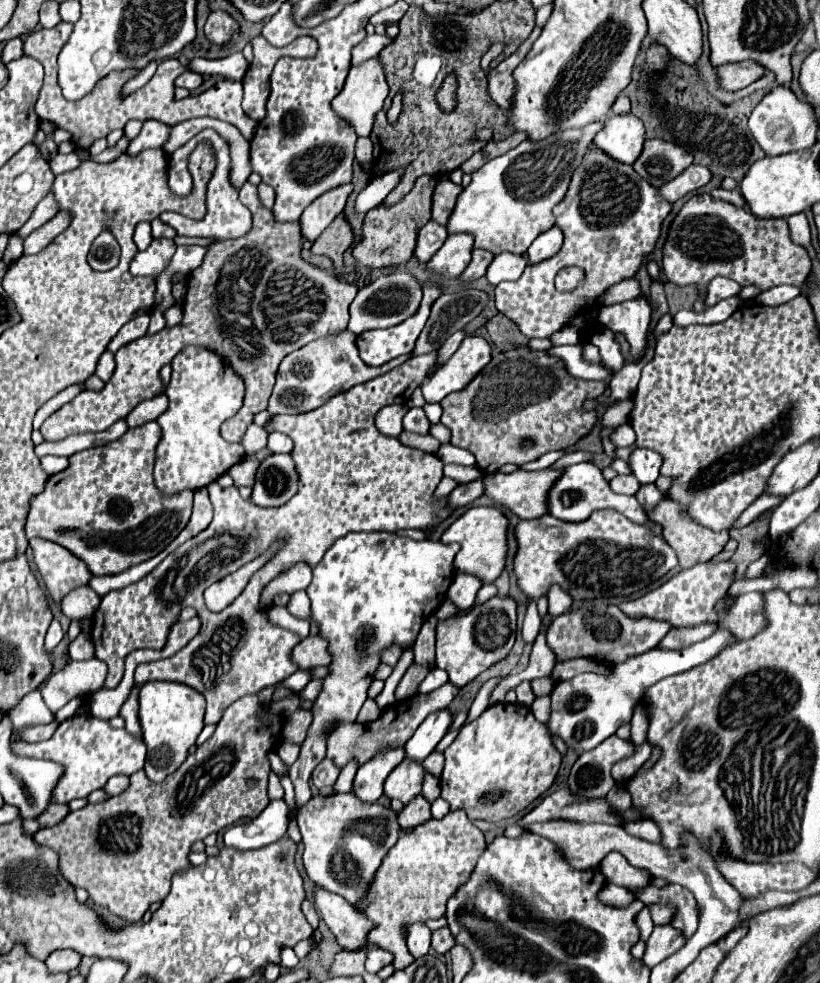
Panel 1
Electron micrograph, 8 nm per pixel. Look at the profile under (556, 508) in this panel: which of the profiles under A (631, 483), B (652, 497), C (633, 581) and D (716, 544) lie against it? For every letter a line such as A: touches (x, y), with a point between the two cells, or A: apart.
A: touches (618, 493)
B: touches (640, 504)
C: touches (604, 508)
D: touches (656, 522)

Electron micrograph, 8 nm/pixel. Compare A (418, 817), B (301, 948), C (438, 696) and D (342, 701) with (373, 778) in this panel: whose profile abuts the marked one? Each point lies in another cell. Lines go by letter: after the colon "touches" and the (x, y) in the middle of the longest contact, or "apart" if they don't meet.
A: apart
B: apart
C: touches (380, 754)
D: apart

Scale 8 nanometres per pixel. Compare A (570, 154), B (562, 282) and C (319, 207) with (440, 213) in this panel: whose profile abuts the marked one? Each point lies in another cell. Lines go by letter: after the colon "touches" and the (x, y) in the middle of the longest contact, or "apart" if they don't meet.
A: touches (454, 206)
B: apart
C: apart

